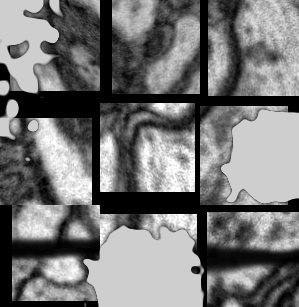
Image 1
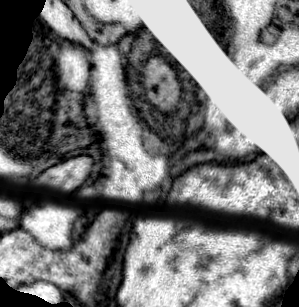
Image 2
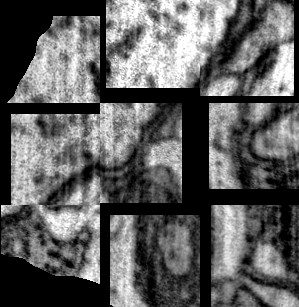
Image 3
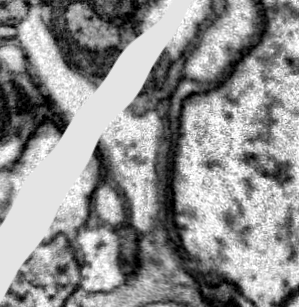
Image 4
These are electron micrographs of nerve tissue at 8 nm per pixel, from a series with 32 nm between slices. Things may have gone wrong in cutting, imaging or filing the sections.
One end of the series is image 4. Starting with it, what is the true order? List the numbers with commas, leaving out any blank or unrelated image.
4, 1, 2, 3

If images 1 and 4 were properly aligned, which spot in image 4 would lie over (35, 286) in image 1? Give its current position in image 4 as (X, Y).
(76, 301)

